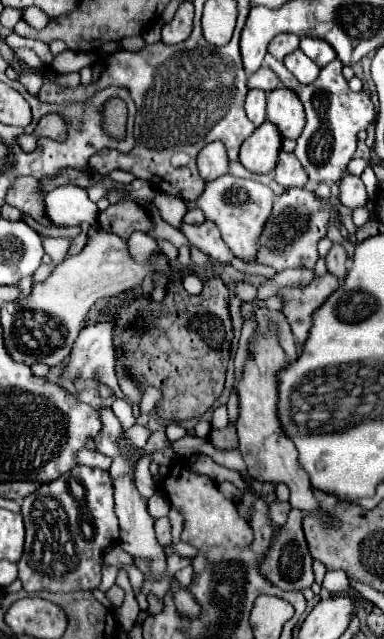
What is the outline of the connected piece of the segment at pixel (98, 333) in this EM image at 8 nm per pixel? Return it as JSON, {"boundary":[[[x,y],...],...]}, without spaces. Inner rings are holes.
{"boundary":[[[100,322],[82,328],[72,354],[68,358],[66,378],[90,380],[94,374],[110,384],[116,394],[120,396],[118,380],[114,376],[114,362],[116,362],[116,346],[114,346],[114,324]]]}

